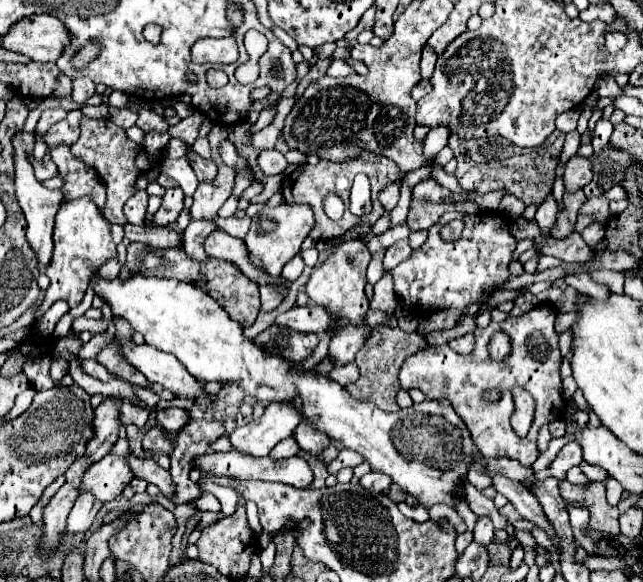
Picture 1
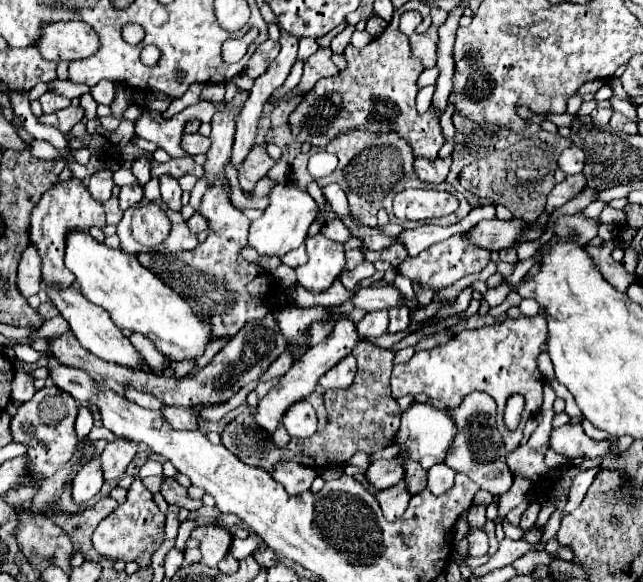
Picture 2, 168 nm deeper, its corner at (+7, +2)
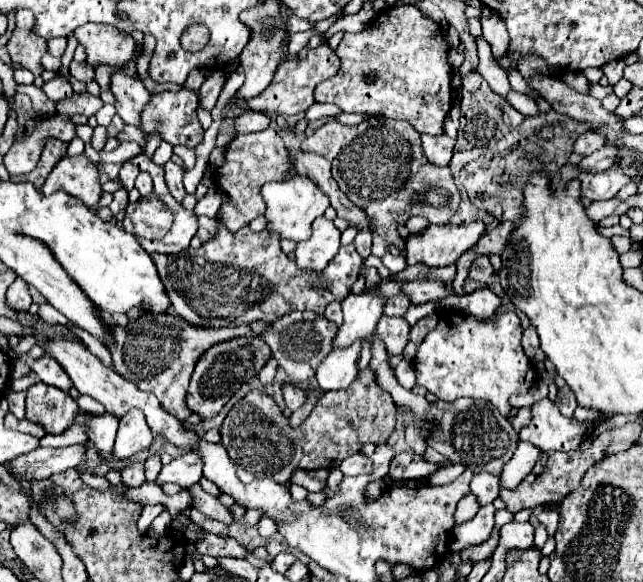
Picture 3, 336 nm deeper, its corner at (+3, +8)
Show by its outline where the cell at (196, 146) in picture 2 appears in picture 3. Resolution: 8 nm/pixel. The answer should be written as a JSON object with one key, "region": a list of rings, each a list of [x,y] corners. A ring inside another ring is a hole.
{"region":[[[180,88],[178,92],[154,94],[148,108],[142,112],[142,132],[150,134],[150,132],[158,130],[162,140],[166,140],[170,144],[184,144],[188,148],[196,148],[204,136],[204,128],[198,122],[196,108],[198,108],[198,94],[194,90]]]}

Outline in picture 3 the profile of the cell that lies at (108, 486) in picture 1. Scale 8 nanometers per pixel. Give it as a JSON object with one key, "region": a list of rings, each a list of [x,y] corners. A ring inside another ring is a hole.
{"region":[[[130,410],[124,414],[118,426],[116,434],[116,446],[114,446],[114,460],[128,460],[134,454],[148,448],[152,442],[152,432],[148,430],[148,424],[144,416],[138,410]]]}

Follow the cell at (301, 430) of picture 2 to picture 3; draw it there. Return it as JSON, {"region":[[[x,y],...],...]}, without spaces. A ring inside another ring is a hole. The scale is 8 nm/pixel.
{"region":[[[286,384],[284,386],[284,402],[286,402],[286,408],[290,408],[292,412],[298,410],[306,402],[306,390],[302,390],[294,384]]]}

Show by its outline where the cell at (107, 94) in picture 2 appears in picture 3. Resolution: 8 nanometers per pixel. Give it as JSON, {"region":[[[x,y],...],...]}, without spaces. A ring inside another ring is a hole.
{"region":[[[72,62],[70,64],[70,72],[72,72],[72,76],[76,78],[76,80],[80,80],[80,82],[96,82],[96,76],[94,76],[94,68],[90,68],[90,66],[82,66],[82,64],[76,64],[76,62]]]}

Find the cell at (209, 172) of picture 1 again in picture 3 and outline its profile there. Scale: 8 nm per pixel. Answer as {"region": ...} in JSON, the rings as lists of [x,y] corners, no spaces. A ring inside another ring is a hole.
{"region":[[[118,70],[112,76],[112,94],[118,100],[116,102],[118,116],[126,124],[140,128],[140,110],[144,110],[144,104],[148,104],[148,98],[152,98],[152,94],[144,88],[142,80],[130,78]]]}

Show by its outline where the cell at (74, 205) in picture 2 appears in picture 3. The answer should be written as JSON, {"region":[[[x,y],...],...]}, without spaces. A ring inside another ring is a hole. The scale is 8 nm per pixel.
{"region":[[[84,154],[64,156],[42,186],[44,196],[50,196],[52,192],[68,192],[88,208],[94,208],[102,196],[100,174],[94,162],[90,162]]]}

